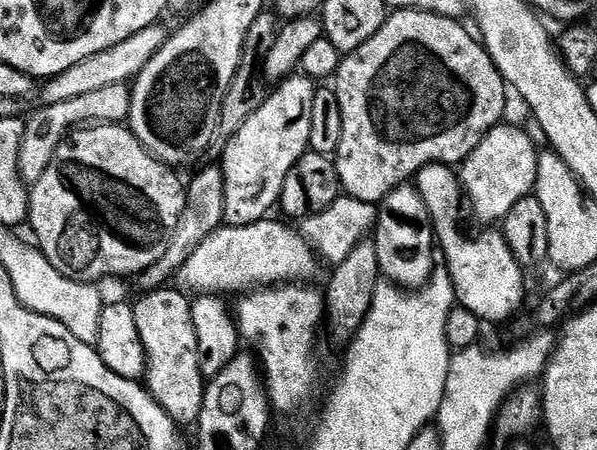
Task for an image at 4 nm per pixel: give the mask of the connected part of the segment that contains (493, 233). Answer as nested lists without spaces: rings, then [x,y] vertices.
[[[435,165],[424,168],[416,176],[418,192],[424,197],[424,205],[428,205],[441,258],[442,255],[446,258],[444,270],[452,277],[454,298],[461,306],[476,313],[476,317],[487,324],[502,323],[509,315],[517,313],[518,306],[526,295],[525,289],[522,288],[524,269],[512,257],[512,251],[508,249],[501,230],[486,229],[483,230],[486,231],[483,235],[469,239],[458,228],[458,218],[462,215],[462,207],[464,211],[464,203],[460,198],[459,176],[450,171],[453,170],[449,166]]]

